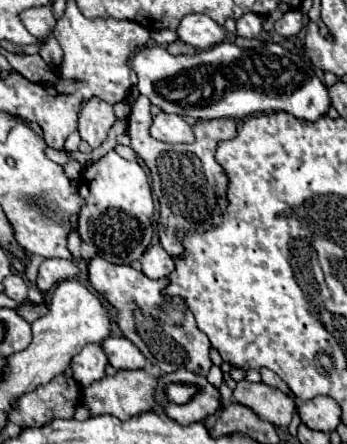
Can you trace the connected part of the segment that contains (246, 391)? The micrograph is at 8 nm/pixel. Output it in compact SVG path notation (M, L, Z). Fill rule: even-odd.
M246 379L238 381L234 389L234 399L246 407L250 407L260 419L270 421L276 427L288 427L292 415L296 413L296 403L292 397L284 395L280 389L272 389L270 385L250 383Z

